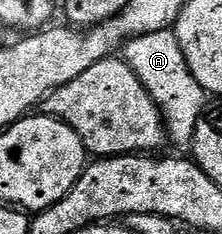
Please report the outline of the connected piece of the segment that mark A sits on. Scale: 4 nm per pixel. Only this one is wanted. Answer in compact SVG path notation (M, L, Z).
M163 29L131 38L123 46L122 59L131 67L134 75L138 75L142 87L146 87L150 99L154 99L160 109L167 140L171 144L173 141L176 145L191 146L198 119L206 108L206 94L186 63L175 32L172 29Z

